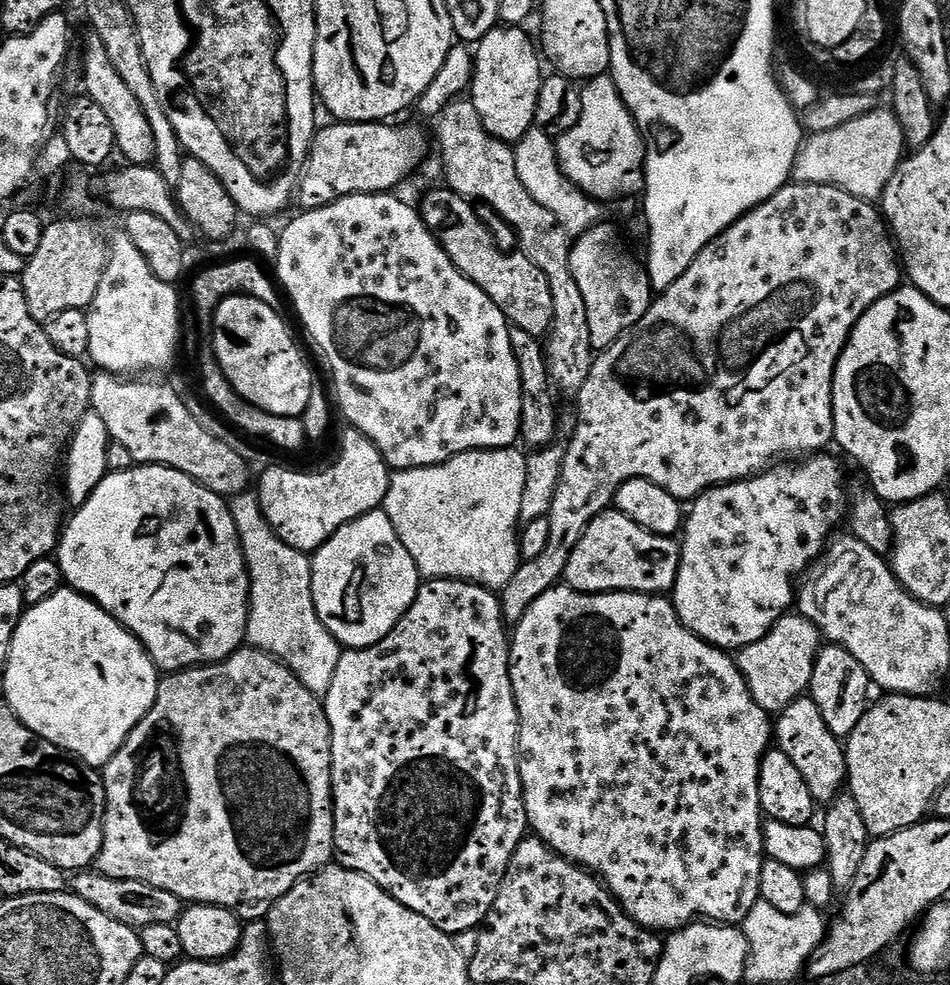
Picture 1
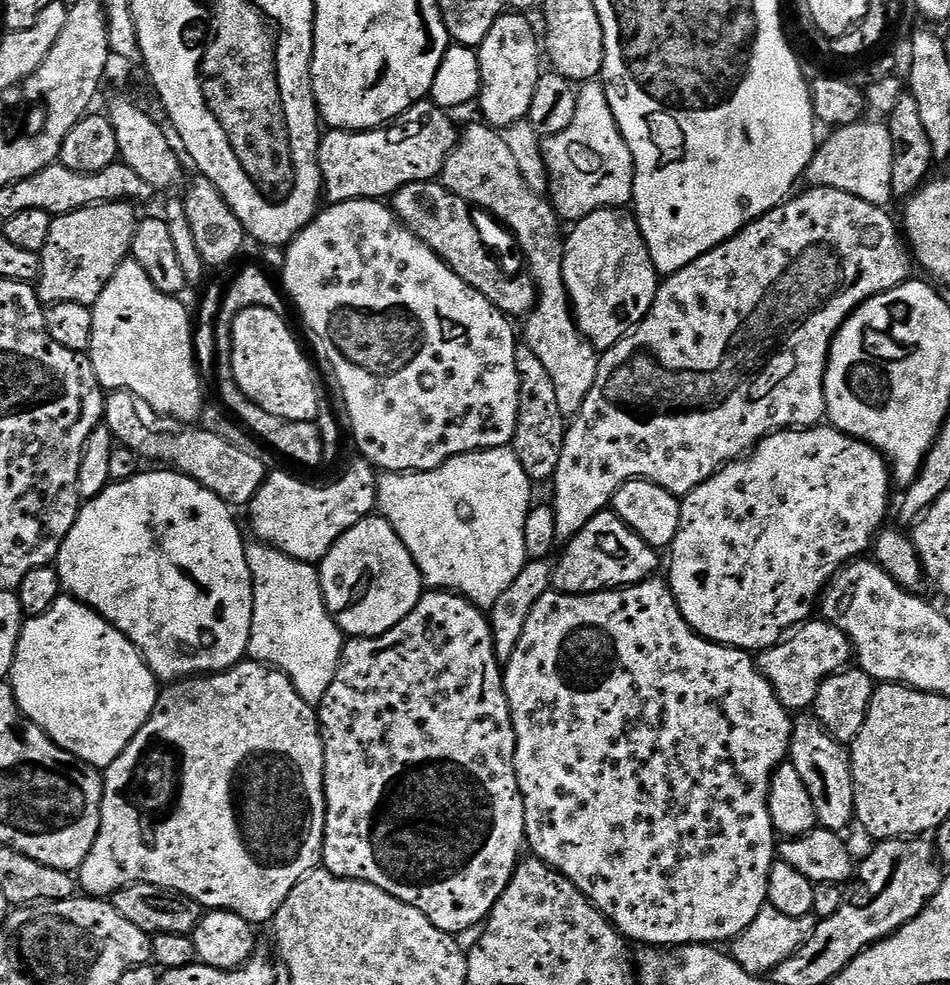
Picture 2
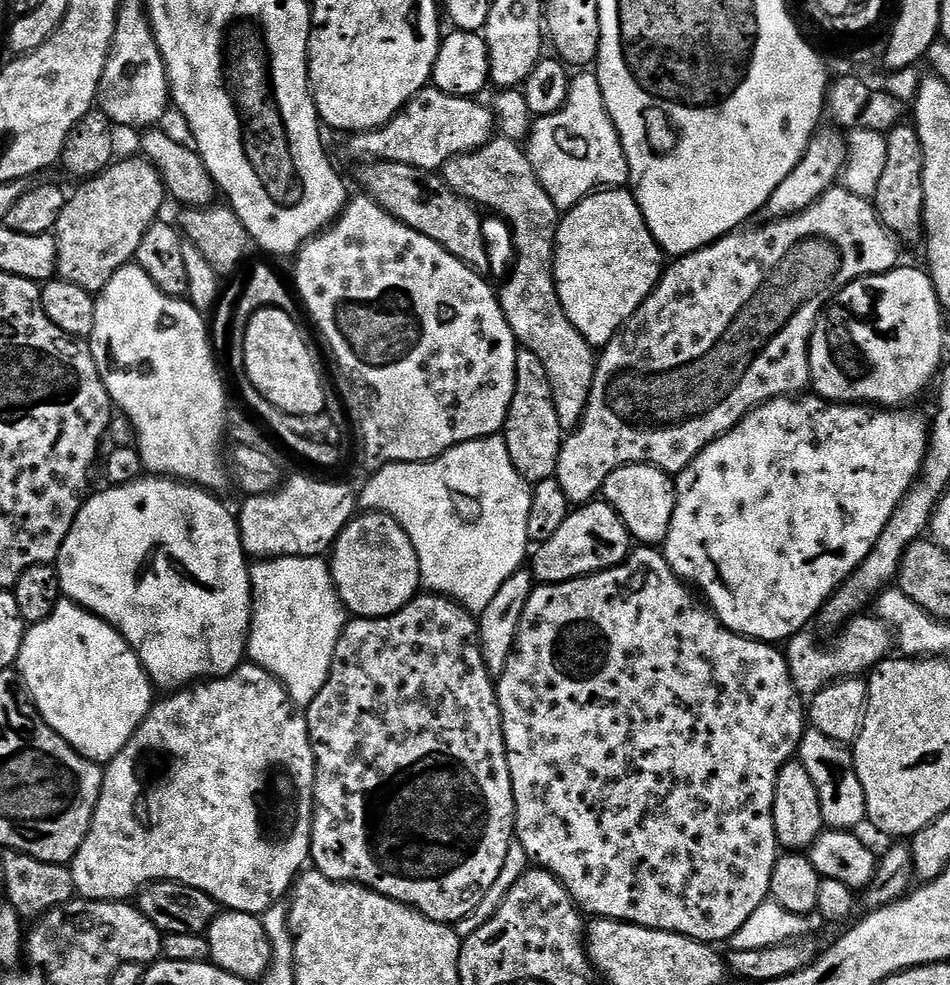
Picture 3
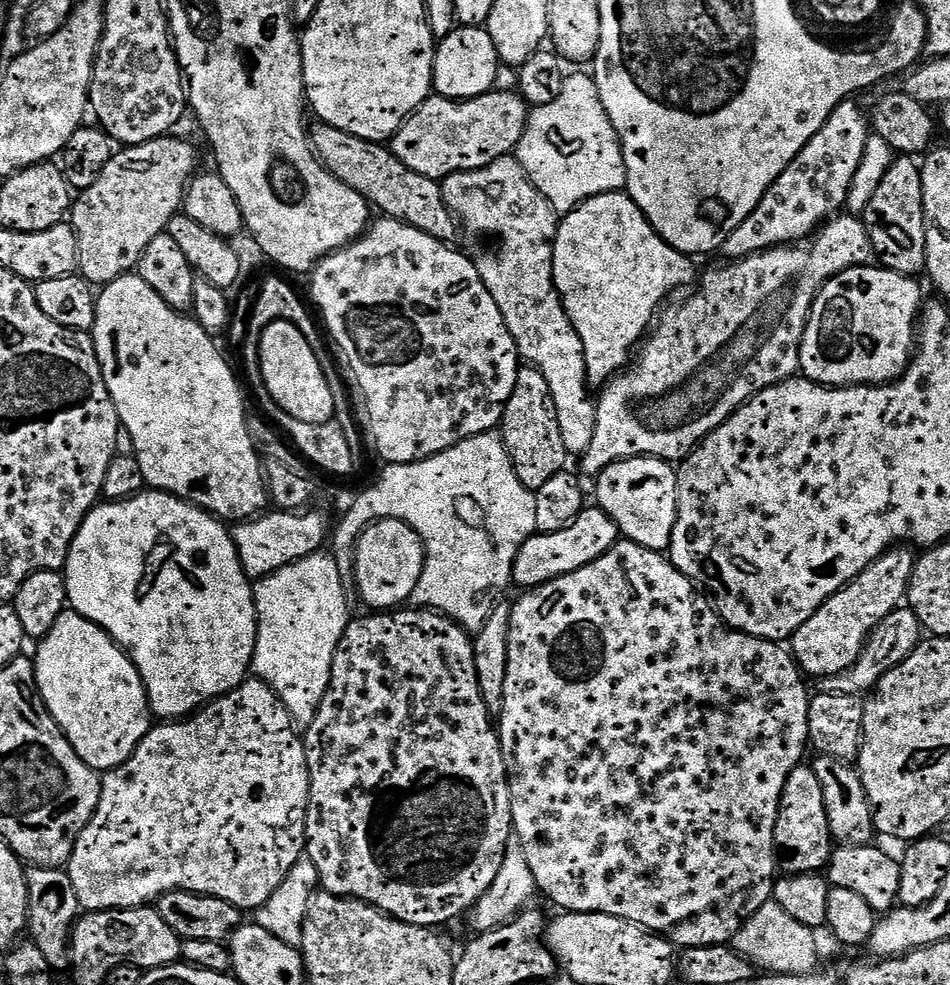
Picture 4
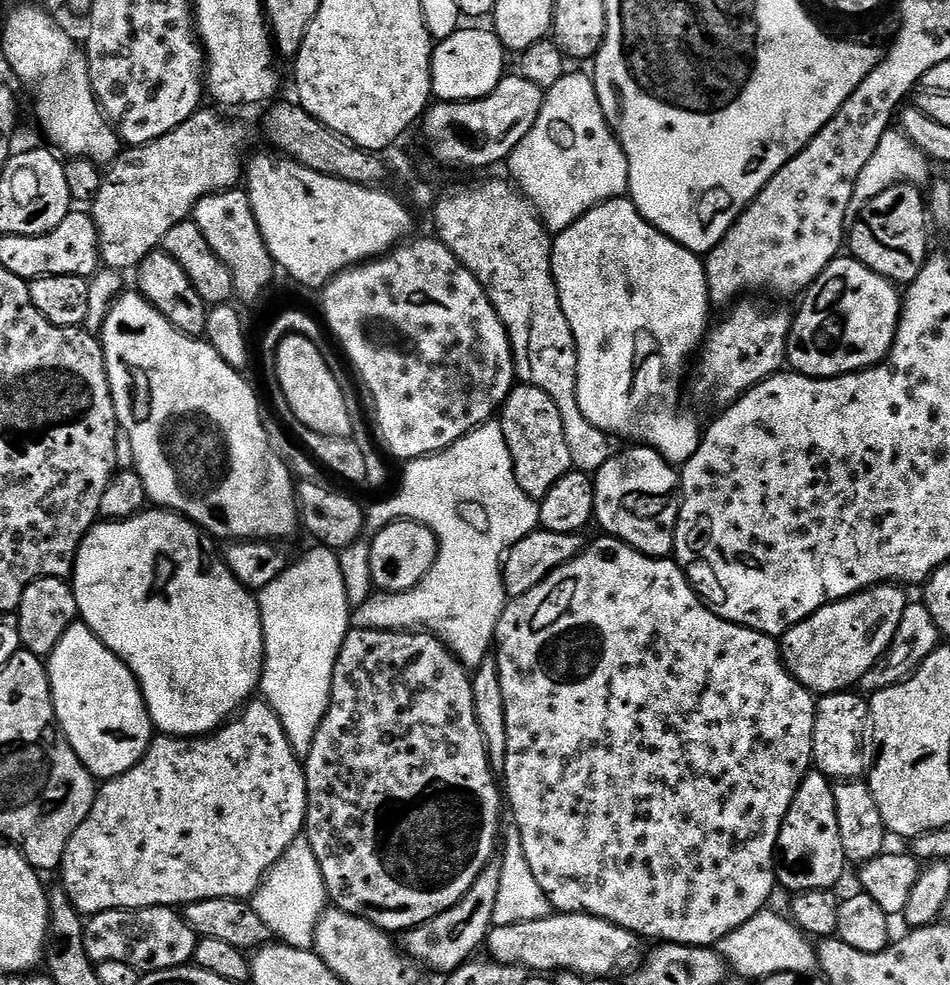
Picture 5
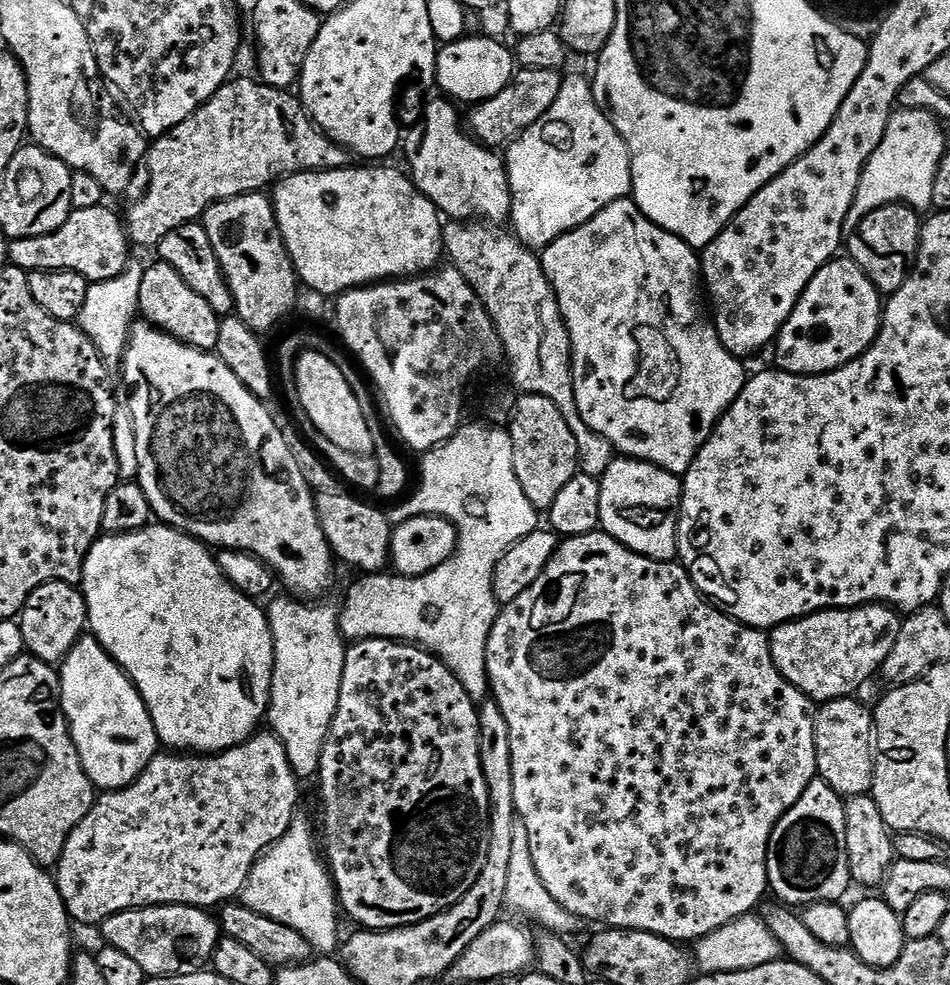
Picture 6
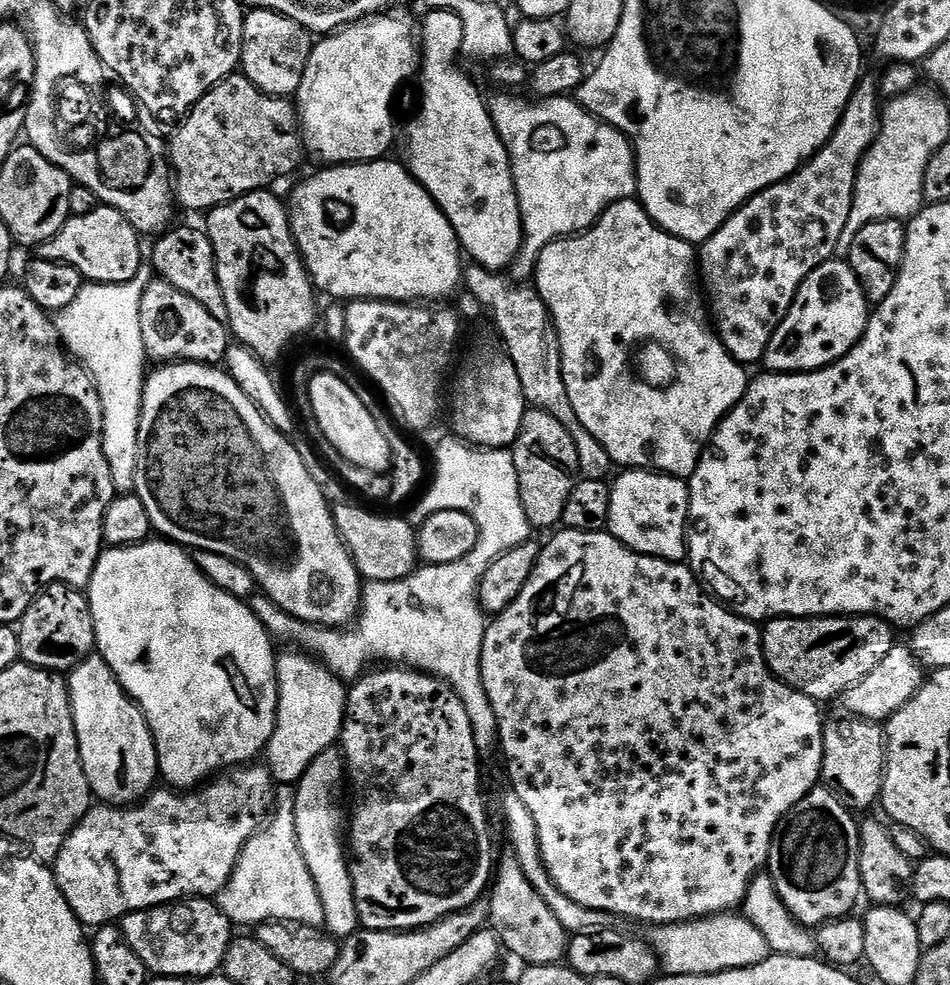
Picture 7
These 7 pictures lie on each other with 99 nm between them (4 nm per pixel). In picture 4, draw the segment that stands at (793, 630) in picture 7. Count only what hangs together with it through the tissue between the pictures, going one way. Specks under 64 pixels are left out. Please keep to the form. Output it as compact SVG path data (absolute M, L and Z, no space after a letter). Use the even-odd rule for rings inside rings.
M904 546L879 556L869 568L862 570L841 592L836 592L790 638L790 651L797 668L805 677L823 678L842 674L862 654L868 635L886 619L895 608L905 603L908 583L912 577L914 556Z

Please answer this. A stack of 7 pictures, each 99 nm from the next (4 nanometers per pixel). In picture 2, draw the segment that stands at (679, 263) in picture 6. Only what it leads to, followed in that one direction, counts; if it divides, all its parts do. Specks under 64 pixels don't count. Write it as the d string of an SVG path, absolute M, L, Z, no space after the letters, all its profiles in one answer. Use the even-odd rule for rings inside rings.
M616 206L599 207L585 212L575 221L572 233L567 233L564 281L581 332L597 345L611 346L624 336L626 325L636 324L650 310L656 297L658 273L635 215Z

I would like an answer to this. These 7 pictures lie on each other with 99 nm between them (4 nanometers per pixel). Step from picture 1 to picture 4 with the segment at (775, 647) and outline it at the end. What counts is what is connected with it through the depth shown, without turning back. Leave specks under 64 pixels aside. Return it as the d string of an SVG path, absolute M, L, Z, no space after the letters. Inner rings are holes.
M907 606L895 608L892 613L868 635L868 641L864 643L862 654L856 659L854 666L842 670L842 674L823 677L823 679L819 681L819 691L825 692L826 694L850 694L851 696L859 697L871 693L872 689L876 687L876 683L878 683L887 672L894 670L894 666L901 664L901 662L920 645L921 639L922 629L920 627L920 620L912 613L911 608Z

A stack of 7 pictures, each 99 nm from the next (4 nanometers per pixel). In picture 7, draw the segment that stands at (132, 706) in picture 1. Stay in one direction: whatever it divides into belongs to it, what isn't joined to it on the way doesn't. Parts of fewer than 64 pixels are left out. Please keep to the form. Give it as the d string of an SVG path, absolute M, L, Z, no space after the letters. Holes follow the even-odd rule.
M99 654L87 656L67 673L66 683L82 766L86 770L93 797L113 806L131 806L143 800L157 783L155 780L158 780L160 763L156 757L152 731L148 729L140 707L132 702Z

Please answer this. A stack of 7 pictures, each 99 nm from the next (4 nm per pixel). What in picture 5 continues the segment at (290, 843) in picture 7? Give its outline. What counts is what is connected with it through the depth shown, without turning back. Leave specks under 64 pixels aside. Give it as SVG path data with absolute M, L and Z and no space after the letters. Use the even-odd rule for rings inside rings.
M308 839L296 840L286 850L286 854L278 858L276 865L265 874L260 889L250 897L250 903L258 918L266 922L279 943L289 944L291 948L306 949L315 945L316 924L330 901L318 858L314 858L314 850L310 850Z

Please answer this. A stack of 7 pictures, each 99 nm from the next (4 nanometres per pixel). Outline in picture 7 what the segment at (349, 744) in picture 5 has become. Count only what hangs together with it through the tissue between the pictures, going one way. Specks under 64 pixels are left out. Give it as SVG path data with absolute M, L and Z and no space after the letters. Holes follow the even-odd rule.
M376 666L365 671L359 680L348 688L348 705L344 715L344 729L340 732L339 751L344 758L347 791L352 791L350 808L350 831L346 836L348 869L354 886L354 902L358 906L358 918L364 928L383 932L410 932L436 924L450 914L460 912L477 903L489 891L494 875L494 852L492 836L488 833L488 814L484 810L484 796L480 793L481 753L474 742L474 730L462 698L445 680L419 672L407 666Z

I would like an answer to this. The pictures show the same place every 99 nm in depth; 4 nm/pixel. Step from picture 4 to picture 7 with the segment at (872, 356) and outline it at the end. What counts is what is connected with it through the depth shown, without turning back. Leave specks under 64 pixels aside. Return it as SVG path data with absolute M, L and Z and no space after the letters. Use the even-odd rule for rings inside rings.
M833 258L802 282L786 318L766 346L763 367L772 374L817 372L842 359L864 337L870 305L847 259Z

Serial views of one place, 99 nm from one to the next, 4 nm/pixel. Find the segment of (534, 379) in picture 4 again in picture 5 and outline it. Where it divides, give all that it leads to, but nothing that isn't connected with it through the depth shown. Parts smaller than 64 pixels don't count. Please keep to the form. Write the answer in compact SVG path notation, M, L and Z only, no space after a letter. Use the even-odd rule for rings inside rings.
M517 383L498 413L498 422L502 426L502 434L506 434L506 446L510 446L510 458L514 462L514 478L518 478L518 486L526 490L531 500L539 502L550 490L550 486L558 482L558 478L573 471L570 446L566 446L566 430L562 427L558 406L554 406L554 398L534 386Z

